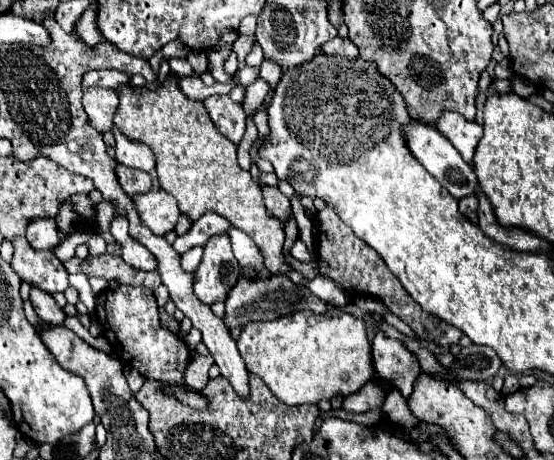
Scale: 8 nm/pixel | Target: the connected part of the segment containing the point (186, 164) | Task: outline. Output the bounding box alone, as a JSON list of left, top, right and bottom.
[115,73,293,273]

